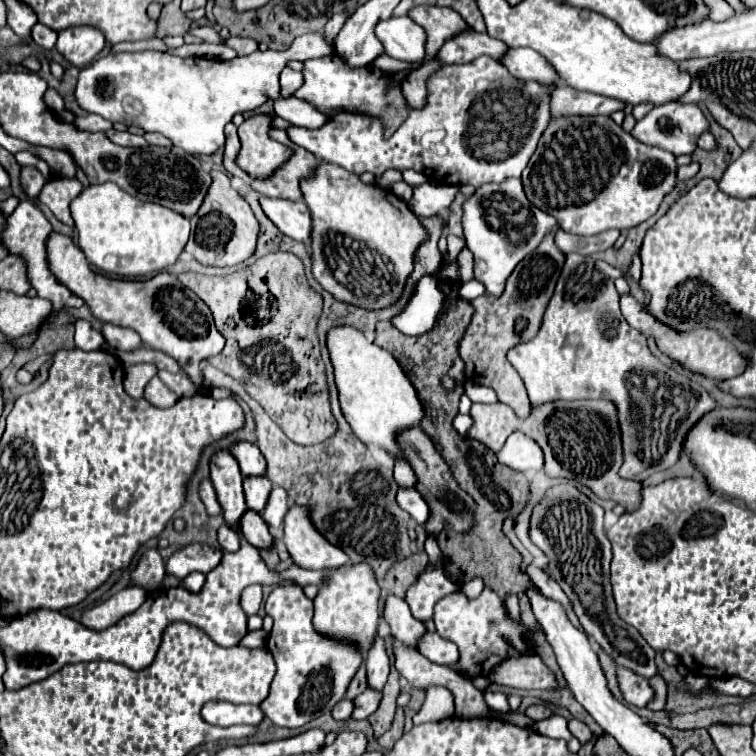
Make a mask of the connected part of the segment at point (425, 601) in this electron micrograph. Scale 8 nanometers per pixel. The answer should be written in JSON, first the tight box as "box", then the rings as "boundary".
{"box":[404,539,458,621],"boundary":[[[434,539],[426,541],[426,553],[430,555],[430,569],[426,573],[422,573],[416,579],[416,583],[406,589],[406,595],[404,595],[404,601],[408,603],[412,615],[418,621],[432,619],[434,605],[444,595],[458,591],[458,587],[452,581],[448,581],[444,577],[442,569],[438,567],[438,563],[442,561],[442,555],[440,555],[440,549],[438,549],[438,545],[436,545]]]}

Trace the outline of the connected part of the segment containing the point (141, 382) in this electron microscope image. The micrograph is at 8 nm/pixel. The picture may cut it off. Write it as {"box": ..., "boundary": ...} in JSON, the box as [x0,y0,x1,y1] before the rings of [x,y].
{"box":[124,363,158,399],"boundary":[[[140,363],[140,365],[132,365],[124,369],[124,389],[128,395],[132,395],[134,399],[140,399],[144,395],[144,387],[148,385],[148,381],[158,373],[158,369],[150,363]]]}

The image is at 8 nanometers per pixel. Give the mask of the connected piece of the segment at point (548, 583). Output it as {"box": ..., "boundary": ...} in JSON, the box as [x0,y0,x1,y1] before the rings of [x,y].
{"box":[526,564,586,635],"boundary":[[[530,564],[526,568],[526,572],[529,575],[531,581],[539,588],[539,590],[546,597],[555,599],[556,601],[560,601],[561,604],[565,607],[566,613],[570,621],[575,627],[578,627],[580,631],[582,631],[585,635],[586,632],[582,629],[576,614],[574,613],[570,601],[560,585],[556,583],[551,577],[549,577],[542,569],[535,566],[534,564]]]}

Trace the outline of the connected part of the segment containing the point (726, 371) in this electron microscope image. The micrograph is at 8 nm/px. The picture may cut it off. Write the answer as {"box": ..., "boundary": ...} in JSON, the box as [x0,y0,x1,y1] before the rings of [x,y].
{"box":[620,293,748,380],"boundary":[[[630,293],[628,295],[620,295],[620,307],[622,307],[622,315],[630,323],[630,327],[640,329],[648,337],[654,337],[656,345],[658,345],[662,353],[674,359],[674,361],[692,373],[712,380],[727,380],[739,376],[747,367],[748,361],[736,351],[736,347],[730,341],[726,341],[724,337],[720,337],[710,327],[700,327],[700,329],[690,331],[690,333],[680,333],[674,327],[668,327],[662,321],[658,321],[648,311],[648,307],[638,303]]]}

